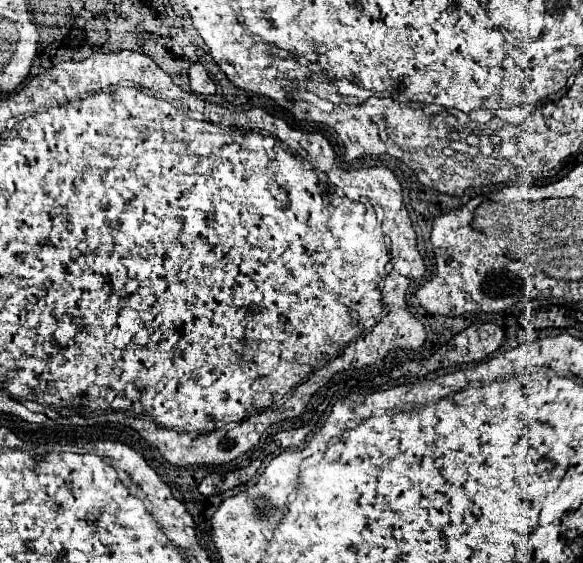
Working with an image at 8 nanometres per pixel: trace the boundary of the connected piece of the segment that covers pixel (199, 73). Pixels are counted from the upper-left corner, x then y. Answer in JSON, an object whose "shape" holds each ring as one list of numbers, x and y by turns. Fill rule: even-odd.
{"shape":[[194,63,190,67,188,79,190,79,192,93,198,93,198,95,212,95,214,93,214,81,210,79,210,75,206,73,202,63]]}

